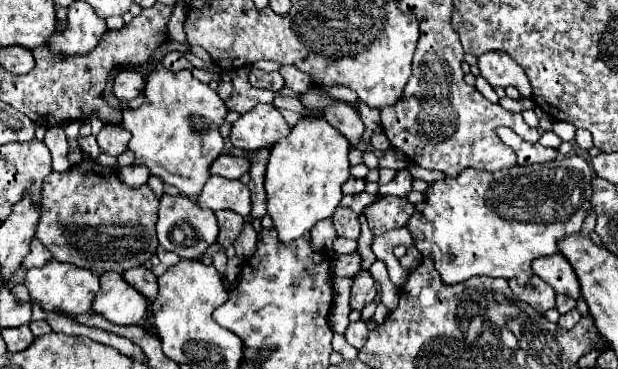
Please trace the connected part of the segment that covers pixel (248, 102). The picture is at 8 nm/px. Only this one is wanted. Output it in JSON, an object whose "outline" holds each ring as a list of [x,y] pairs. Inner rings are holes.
{"outline":[[[244,66],[244,68],[236,68],[232,72],[232,94],[224,100],[226,108],[232,110],[232,112],[238,112],[238,114],[246,114],[250,112],[256,104],[260,102],[272,102],[276,96],[280,96],[282,92],[272,92],[272,90],[256,90],[248,84],[248,72],[250,72],[250,66]]]}

